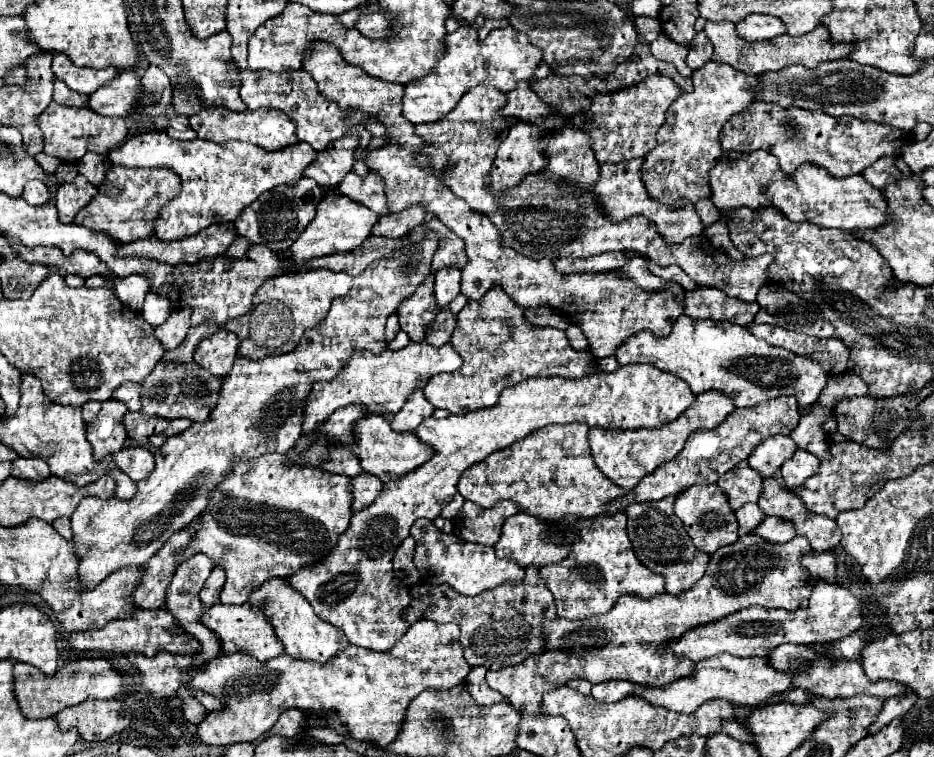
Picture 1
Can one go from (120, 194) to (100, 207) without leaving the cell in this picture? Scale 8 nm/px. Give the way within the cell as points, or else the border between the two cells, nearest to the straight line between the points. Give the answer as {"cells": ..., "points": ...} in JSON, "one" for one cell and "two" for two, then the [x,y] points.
{"cells":"one","points":[[116,210]]}

